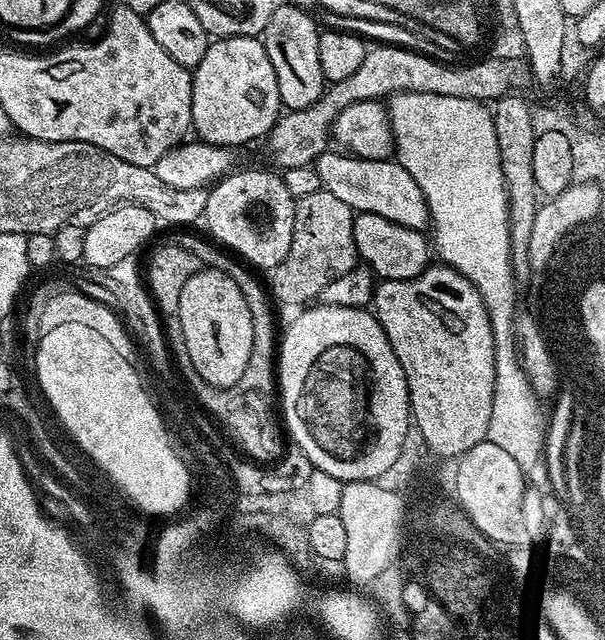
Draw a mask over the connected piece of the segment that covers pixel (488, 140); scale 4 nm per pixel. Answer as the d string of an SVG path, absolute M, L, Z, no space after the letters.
M401 91L389 99L389 114L391 117L391 132L395 137L394 158L405 169L409 169L409 177L417 181L419 195L427 202L427 211L431 214L431 223L435 226L435 239L433 235L433 251L440 260L446 261L450 266L460 270L470 279L472 285L481 293L485 301L485 309L489 313L489 321L493 329L493 353L495 354L495 384L493 385L493 404L496 406L496 416L487 416L487 438L486 442L498 445L503 452L509 453L517 465L521 465L524 473L531 473L543 462L543 440L545 438L545 411L542 411L541 400L535 394L534 389L529 385L529 377L525 377L525 369L519 364L519 348L515 337L515 282L517 276L514 267L511 265L511 238L509 237L509 205L507 204L507 186L501 169L501 153L497 143L497 133L493 127L493 114L486 102L477 99L466 99L465 97L445 97L441 93L421 93L420 91Z

